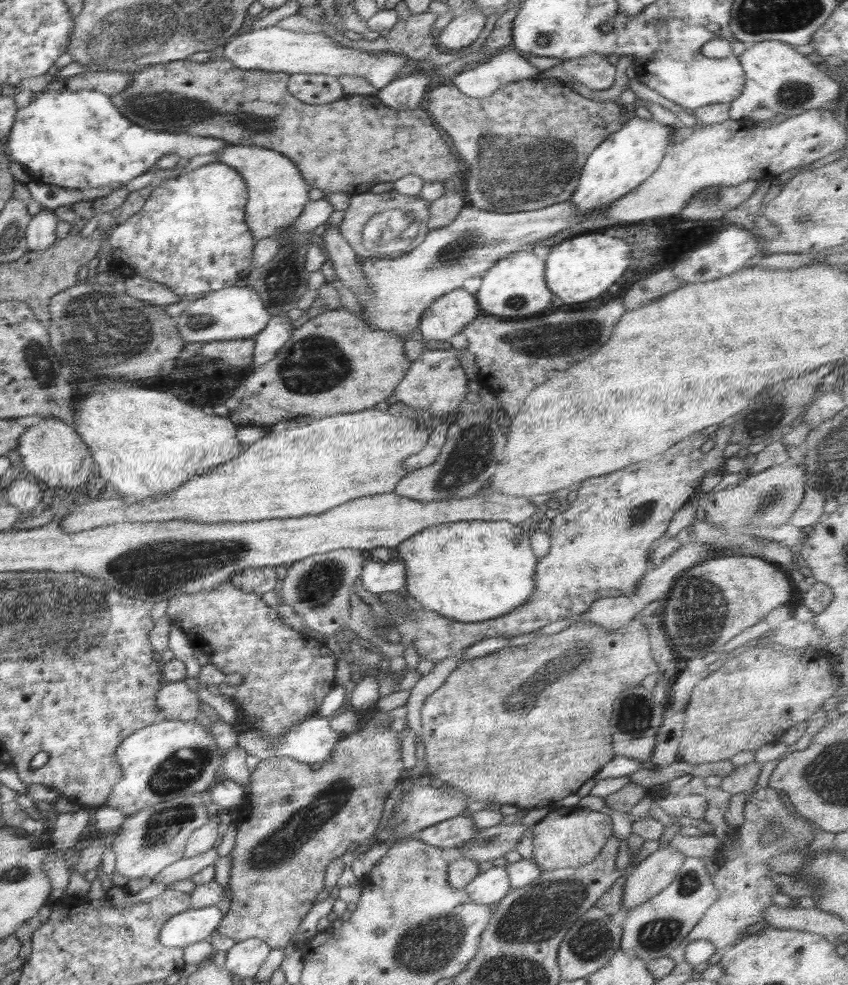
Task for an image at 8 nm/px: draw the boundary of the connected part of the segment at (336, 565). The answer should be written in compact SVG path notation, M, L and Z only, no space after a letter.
M340 549L294 562L288 566L288 576L280 581L280 599L292 606L306 627L323 635L339 636L350 620L350 593L355 593L355 581L363 570L362 561L361 551Z

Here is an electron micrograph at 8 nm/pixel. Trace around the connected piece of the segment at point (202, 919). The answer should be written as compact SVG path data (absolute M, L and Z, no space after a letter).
M215 904L188 909L175 914L160 930L158 941L167 947L184 948L190 943L208 939L218 928L224 914Z

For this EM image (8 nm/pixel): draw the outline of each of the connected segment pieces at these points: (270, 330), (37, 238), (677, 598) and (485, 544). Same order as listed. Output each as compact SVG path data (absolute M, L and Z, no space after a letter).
M286 315L271 317L266 328L255 336L252 362L258 366L274 359L278 350L282 349L285 342L290 340L292 332L294 332L294 326Z
M43 209L31 218L26 229L25 239L28 250L45 251L56 241L58 218L53 211Z
M751 555L709 559L679 576L664 610L664 624L674 648L684 658L713 658L728 640L764 621L768 613L786 603L793 590L788 574Z
M476 519L474 521L438 524L422 530L422 532L414 534L410 538L406 538L404 542L400 542L400 545L395 548L395 551L397 554L396 558L402 560L406 566L406 590L410 594L410 597L422 604L422 608L434 612L436 615L448 618L452 622L483 622L493 620L494 618L502 618L506 614L517 610L518 606L526 603L535 590L534 574L536 573L539 559L532 552L532 548L530 548L530 535L527 531L521 530L519 525L511 522L482 521Z

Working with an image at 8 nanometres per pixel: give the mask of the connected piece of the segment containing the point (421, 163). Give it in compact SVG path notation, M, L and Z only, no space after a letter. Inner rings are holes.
M220 58L217 60L209 60L204 63L197 63L189 59L184 59L178 62L167 62L165 65L154 65L144 68L142 71L136 71L134 81L126 88L123 92L116 94L112 97L114 106L118 108L118 111L122 112L125 118L128 118L130 122L138 123L138 126L143 126L146 130L154 131L167 131L170 133L177 134L188 134L188 135L199 135L201 138L214 137L220 138L230 142L231 145L243 145L243 146L260 146L269 150L274 150L279 154L287 156L294 164L298 167L302 177L306 182L310 183L311 187L320 188L324 193L330 192L345 192L348 195L362 194L363 192L370 191L370 189L379 182L394 182L409 174L420 176L424 182L434 181L443 182L446 178L450 178L462 171L466 172L464 178L463 191L466 195L467 204L478 208L479 210L498 210L498 213L510 213L510 212L528 212L528 210L541 210L548 206L558 204L558 202L564 202L570 200L570 196L574 193L576 185L578 185L578 179L580 173L584 168L584 163L588 158L588 155L592 151L601 145L604 140L607 140L614 132L620 130L622 124L622 112L620 112L620 104L615 102L597 102L596 100L589 100L580 94L577 94L569 86L559 82L549 82L544 78L533 78L528 80L516 80L510 82L501 88L496 90L496 93L486 98L471 98L462 94L455 88L450 82L440 84L440 86L433 86L426 93L426 98L422 105L419 105L416 109L411 110L397 110L391 107L385 106L375 95L361 96L361 95L350 95L345 96L343 99L336 100L324 105L312 105L305 104L300 100L297 100L287 90L287 81L289 75L283 72L270 72L264 70L240 70L234 64L231 63L230 59ZM244 92L258 92L256 94L256 100L248 102L250 96L240 96ZM438 127L447 131L448 136L454 141L457 153L451 152L450 148L446 145L446 142L441 138Z

